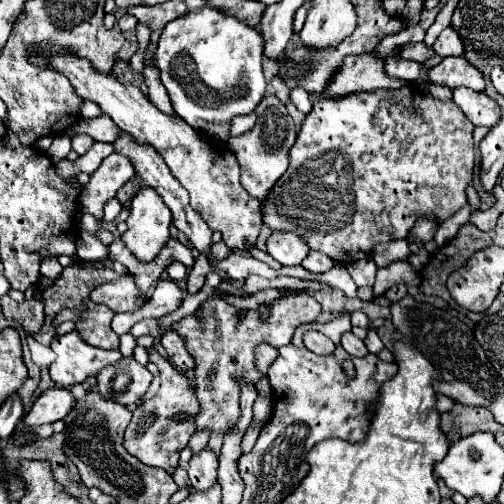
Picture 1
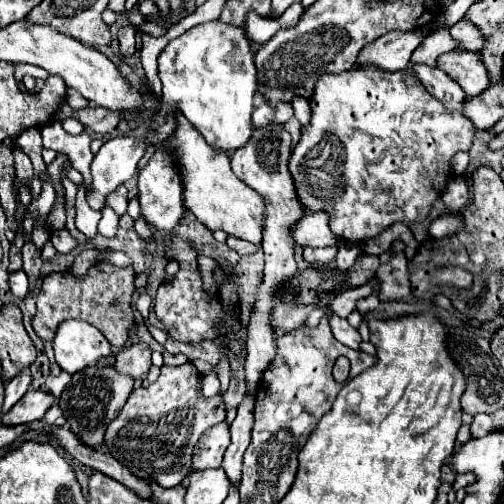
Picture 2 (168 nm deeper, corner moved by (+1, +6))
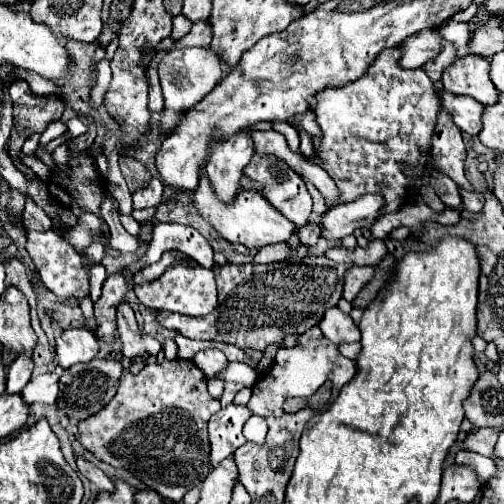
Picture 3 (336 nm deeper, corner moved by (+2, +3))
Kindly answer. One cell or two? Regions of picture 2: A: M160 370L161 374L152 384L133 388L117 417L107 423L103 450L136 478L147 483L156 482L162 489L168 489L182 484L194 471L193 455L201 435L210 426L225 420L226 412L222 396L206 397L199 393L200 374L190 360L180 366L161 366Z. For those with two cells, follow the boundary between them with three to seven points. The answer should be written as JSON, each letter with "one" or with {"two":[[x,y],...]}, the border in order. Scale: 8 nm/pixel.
{"A":"one"}

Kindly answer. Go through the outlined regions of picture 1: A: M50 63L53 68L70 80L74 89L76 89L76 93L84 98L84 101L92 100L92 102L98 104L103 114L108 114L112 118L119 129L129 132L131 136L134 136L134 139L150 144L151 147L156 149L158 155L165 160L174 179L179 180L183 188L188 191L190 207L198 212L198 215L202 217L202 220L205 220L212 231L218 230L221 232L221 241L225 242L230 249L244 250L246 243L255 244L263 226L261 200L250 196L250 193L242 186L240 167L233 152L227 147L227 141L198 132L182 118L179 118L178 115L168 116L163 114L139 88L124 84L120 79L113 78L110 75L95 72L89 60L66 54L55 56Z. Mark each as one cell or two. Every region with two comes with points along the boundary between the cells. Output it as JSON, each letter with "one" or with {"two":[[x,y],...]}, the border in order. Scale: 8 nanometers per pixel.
{"A":"one"}

